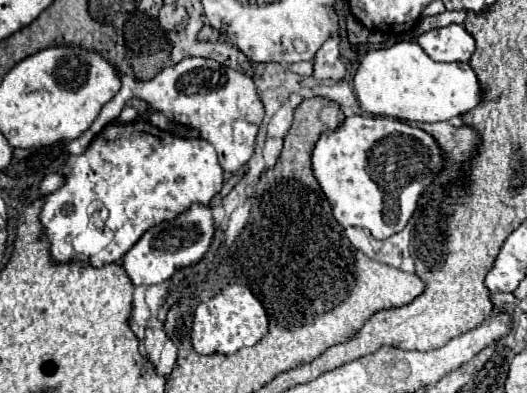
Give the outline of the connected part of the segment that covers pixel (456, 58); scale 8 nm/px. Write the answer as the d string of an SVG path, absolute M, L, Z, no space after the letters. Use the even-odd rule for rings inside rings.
M448 25L422 33L418 37L418 45L426 51L428 57L444 63L468 63L476 49L474 39L462 25Z

